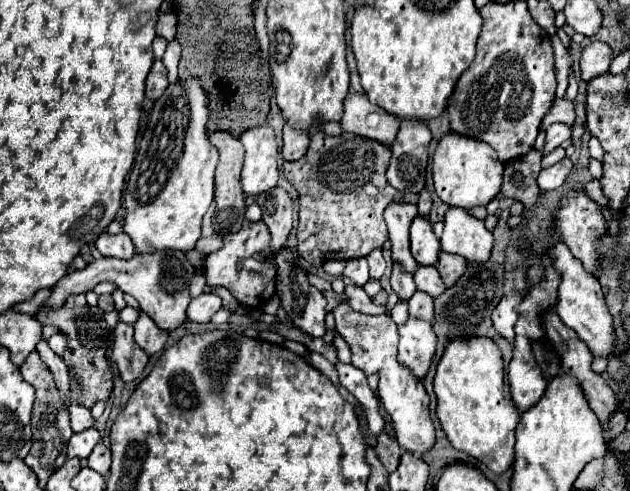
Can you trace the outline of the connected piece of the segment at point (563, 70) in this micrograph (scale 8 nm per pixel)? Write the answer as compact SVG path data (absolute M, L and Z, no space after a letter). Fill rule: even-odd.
M557 35L551 37L553 51L555 51L555 71L557 71L557 97L563 97L569 85L569 77L573 73L573 57L571 49L561 43Z

